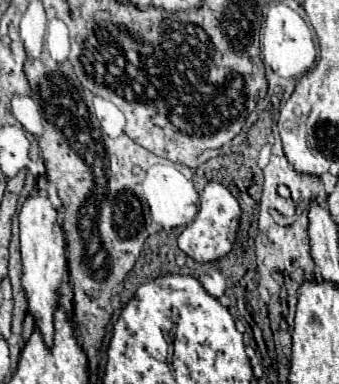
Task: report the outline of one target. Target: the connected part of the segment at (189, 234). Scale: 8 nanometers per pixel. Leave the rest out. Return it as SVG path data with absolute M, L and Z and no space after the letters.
M207 183L207 187L201 193L201 205L197 217L179 235L179 249L197 263L211 263L225 257L231 251L233 241L237 237L239 215L241 215L239 203L229 193L229 189L219 183Z

